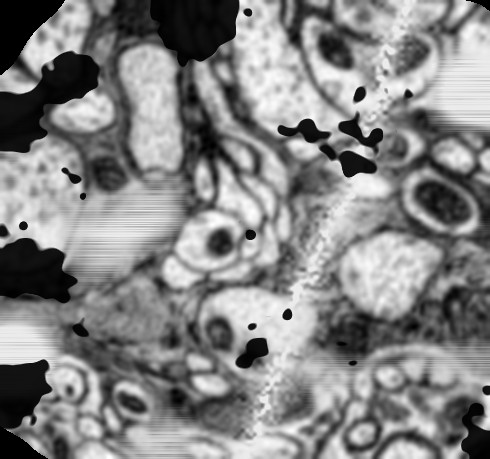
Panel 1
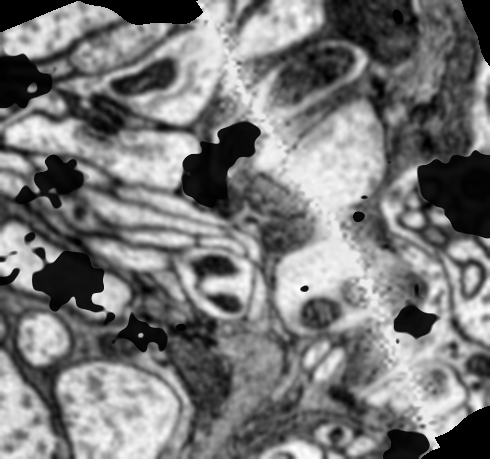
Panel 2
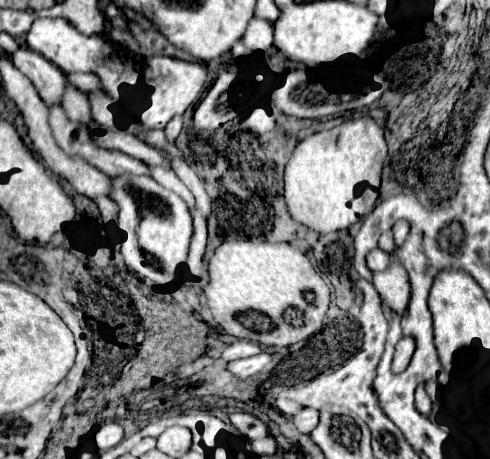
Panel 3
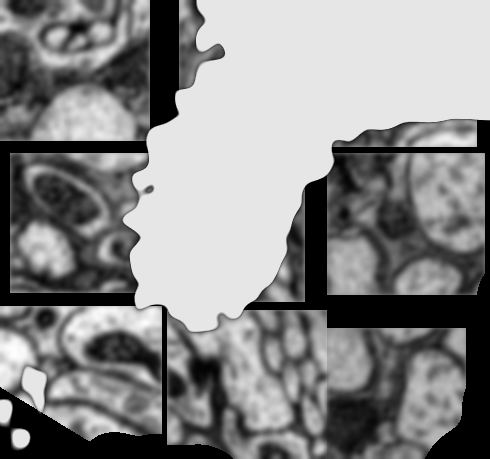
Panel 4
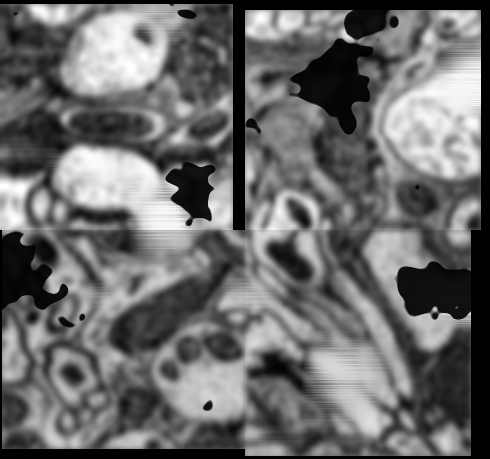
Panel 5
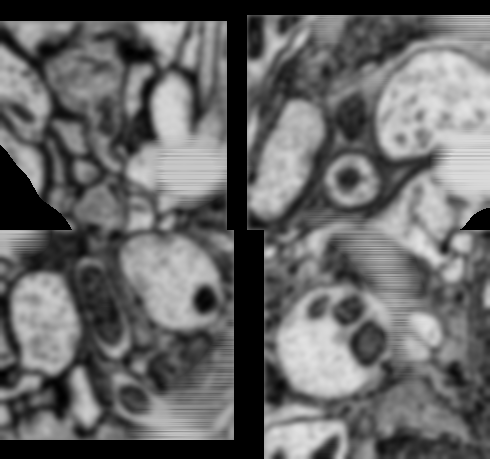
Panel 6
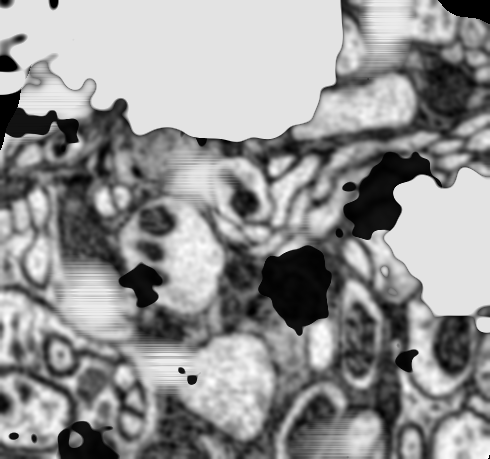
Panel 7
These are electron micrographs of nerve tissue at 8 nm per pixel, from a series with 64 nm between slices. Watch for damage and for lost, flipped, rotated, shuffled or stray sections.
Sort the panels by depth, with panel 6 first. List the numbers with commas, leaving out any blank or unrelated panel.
6, 5, 3, 2, 4, 7, 1

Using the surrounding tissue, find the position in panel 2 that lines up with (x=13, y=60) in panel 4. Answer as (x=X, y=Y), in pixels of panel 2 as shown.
(x=445, y=141)

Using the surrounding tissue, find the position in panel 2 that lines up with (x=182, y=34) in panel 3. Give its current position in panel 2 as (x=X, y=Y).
(x=156, y=108)

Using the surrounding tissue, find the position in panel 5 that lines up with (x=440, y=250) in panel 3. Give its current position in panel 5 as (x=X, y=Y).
(x=18, y=399)

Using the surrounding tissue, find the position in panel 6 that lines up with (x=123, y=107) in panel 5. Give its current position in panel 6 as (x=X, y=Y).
(x=121, y=304)

